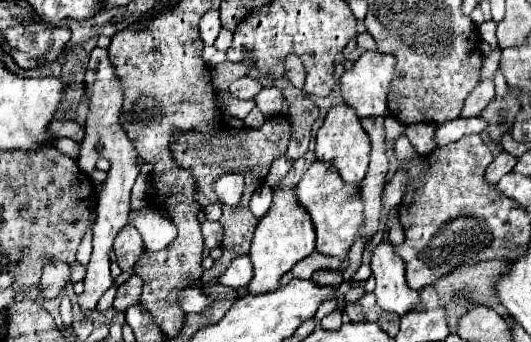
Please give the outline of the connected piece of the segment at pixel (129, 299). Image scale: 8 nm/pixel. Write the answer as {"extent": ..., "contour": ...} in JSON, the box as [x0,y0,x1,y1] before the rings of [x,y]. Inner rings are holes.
{"extent":[115,275,141,311],"contour":[[[133,275],[127,283],[123,283],[123,287],[117,289],[117,297],[115,297],[115,309],[117,311],[125,311],[131,305],[139,303],[139,293],[141,293],[141,279],[137,275]]]}

